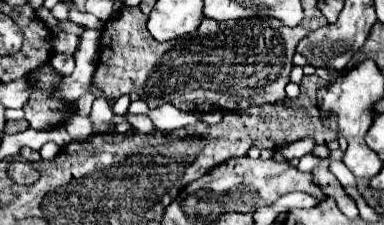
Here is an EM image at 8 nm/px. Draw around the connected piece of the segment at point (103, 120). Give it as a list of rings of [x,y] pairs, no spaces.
[[[105,96],[96,97],[90,113],[93,127],[96,133],[107,133],[112,126],[111,118],[113,112],[110,103]]]

